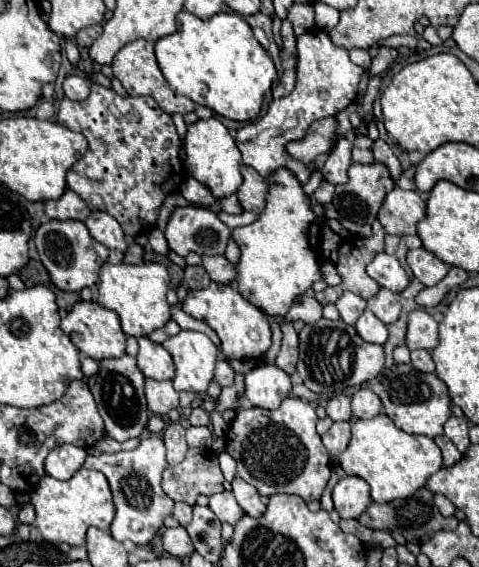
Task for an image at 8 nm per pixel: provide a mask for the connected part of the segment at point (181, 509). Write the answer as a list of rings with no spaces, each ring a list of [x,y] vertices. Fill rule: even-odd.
[[[176,502],[172,516],[174,516],[182,526],[188,526],[188,522],[192,520],[192,506],[188,506],[188,504],[184,504],[184,502]]]

